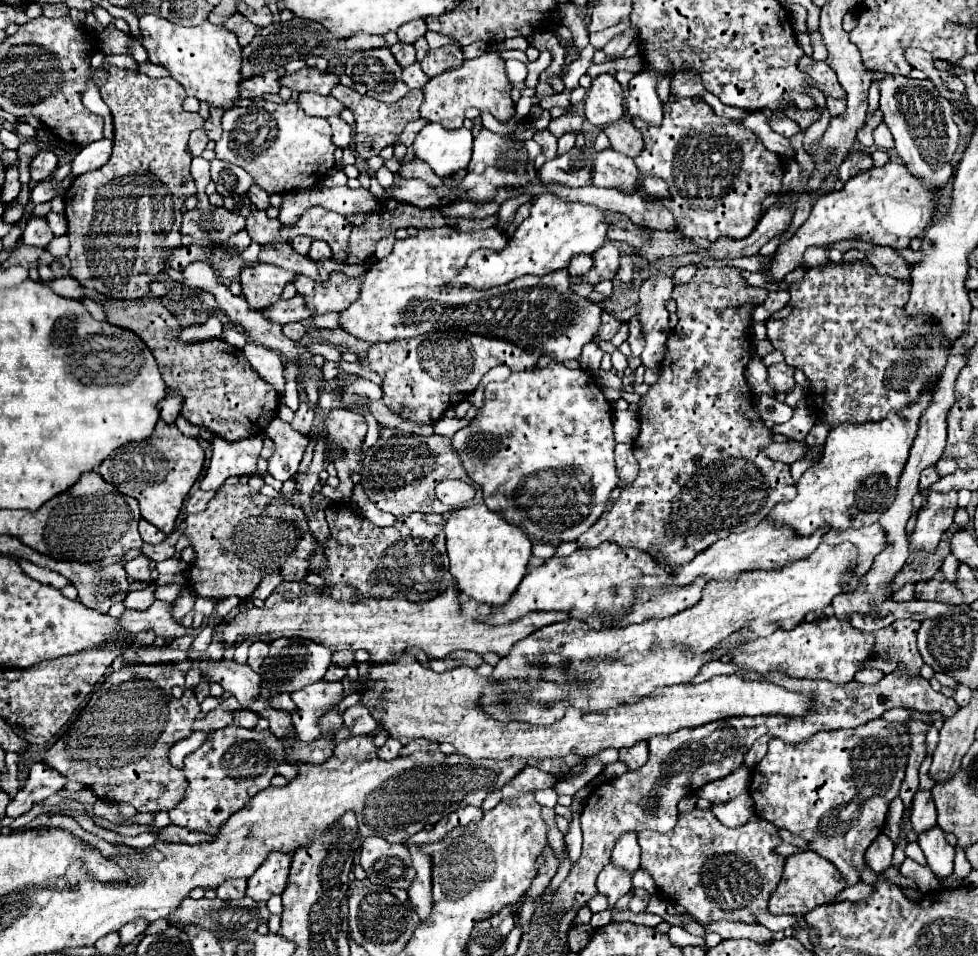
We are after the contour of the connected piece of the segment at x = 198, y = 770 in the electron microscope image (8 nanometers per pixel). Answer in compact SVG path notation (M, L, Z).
M336 709L326 713L320 721L322 737L312 745L302 745L296 739L294 749L286 749L286 743L278 741L270 731L248 731L244 727L230 725L226 729L218 729L206 737L206 741L190 755L184 757L184 775L188 781L184 799L170 809L170 821L174 825L188 827L192 831L218 833L220 825L236 811L240 811L256 793L270 787L270 779L276 775L276 767L280 763L298 761L298 763L324 763L334 751L334 739L326 739L328 731L338 731L344 723Z

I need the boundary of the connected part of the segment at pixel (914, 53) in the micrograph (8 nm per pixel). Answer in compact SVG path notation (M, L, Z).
M908 47L906 49L906 61L914 67L914 69L920 69L922 73L926 73L926 77L932 81L932 83L936 83L936 85L940 85L940 87L946 87L946 83L940 79L940 71L936 71L934 69L934 65L932 65L932 55L930 53L926 53L924 49L912 49L912 47Z

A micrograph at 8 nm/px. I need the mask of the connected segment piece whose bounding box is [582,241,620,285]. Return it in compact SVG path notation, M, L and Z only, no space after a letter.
M608 241L592 257L594 257L594 267L592 267L592 271L588 271L582 277L584 283L596 285L596 283L600 283L604 279L612 281L616 271L618 271L618 265L620 265L620 251Z

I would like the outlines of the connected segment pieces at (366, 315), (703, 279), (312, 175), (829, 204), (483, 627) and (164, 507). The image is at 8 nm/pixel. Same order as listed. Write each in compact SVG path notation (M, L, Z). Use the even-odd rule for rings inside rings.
M450 227L422 229L416 237L398 239L392 253L376 261L364 275L362 293L358 301L340 313L338 327L368 343L458 329L506 339L530 353L554 353L558 363L578 359L582 347L598 333L602 311L590 299L570 291L568 271L548 273L546 277L520 277L488 291L446 289L446 281L460 273L470 253L480 247L504 249L506 241L508 237L494 227L468 233Z
M702 267L698 269L698 273L694 275L694 279L686 285L676 285L674 291L672 291L672 299L676 301L678 309L676 309L676 315L678 315L678 325L674 327L674 331L670 333L668 337L668 351L666 351L666 357L660 365L660 377L654 385L650 385L648 393L640 397L638 405L638 417L640 417L640 435L636 437L634 441L634 457L640 465L640 471L638 471L638 477L632 481L632 485L624 487L618 501L610 507L610 511L604 511L602 517L598 517L598 521L586 531L582 533L576 543L578 547L596 547L598 543L604 543L604 541L614 541L618 545L626 545L626 547L634 547L634 549L640 549L644 553L650 553L654 559L666 559L670 567L674 565L682 565L682 563L688 563L692 561L698 553L702 553L704 549L708 549L712 543L716 543L718 539L724 539L728 537L730 533L742 533L754 525L758 525L762 519L766 519L766 515L778 505L778 503L784 503L784 501L790 501L796 497L796 483L794 479L790 477L790 465L786 463L778 463L778 461L772 461L768 459L762 449L766 445L772 443L772 431L766 427L766 423L762 421L758 409L756 409L756 399L754 399L754 393L750 391L746 379L744 379L744 369L748 365L748 361L752 359L754 351L752 351L752 333L750 333L750 323L752 323L752 313L738 313L736 309L742 307L742 305L762 305L764 299L766 299L768 291L764 287L752 287L744 281L744 277L740 275L740 269L736 267Z
M254 101L250 107L228 109L222 117L222 139L216 143L216 157L242 167L252 175L254 183L266 193L288 193L298 187L316 187L334 167L334 149L330 125L326 119L308 117L298 109L296 101L272 103ZM272 117L276 121L276 137L272 141Z
M888 161L884 167L872 167L852 177L840 191L820 195L812 205L810 217L798 227L798 231L778 245L770 257L768 283L780 283L784 277L804 267L804 251L808 247L830 247L846 239L862 239L874 245L888 245L894 249L906 249L910 239L918 237L934 217L934 193L928 193L916 177L910 177L906 167L896 161Z
M294 581L294 583L280 583L274 593L266 599L266 605L262 609L248 609L240 611L230 621L220 621L220 641L226 647L236 645L242 637L244 641L252 641L254 635L266 635L268 643L286 637L286 639L306 639L320 643L332 651L368 651L370 663L386 663L392 661L392 655L402 653L408 647L420 647L426 651L430 659L444 659L452 651L464 649L474 651L478 655L484 653L496 653L500 657L506 657L514 643L520 639L532 635L534 631L552 625L568 621L568 613L528 613L518 621L506 623L506 625L488 625L484 621L464 619L460 613L462 597L458 595L456 587L450 585L444 593L430 601L421 603L410 602L405 598L372 598L354 599L354 587L349 584L339 583L331 588L328 594L328 606L326 597L315 590L315 587L306 585L306 581Z
M158 419L156 429L148 439L140 443L128 443L112 451L98 467L98 473L106 483L118 487L118 491L122 491L124 495L134 497L140 503L142 517L170 535L184 497L198 479L202 467L204 449L200 447L198 439L184 437L176 425L168 425L166 421Z

